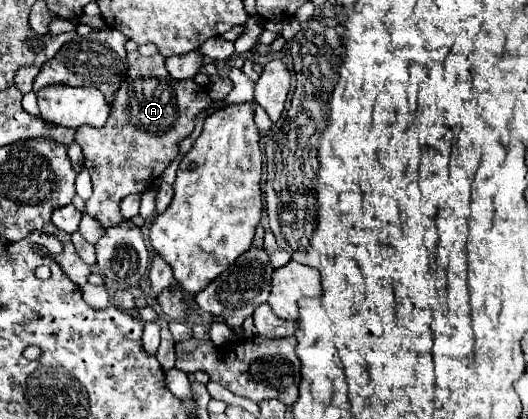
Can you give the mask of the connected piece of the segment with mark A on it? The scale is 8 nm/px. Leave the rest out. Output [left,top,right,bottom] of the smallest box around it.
[76,52,212,228]

